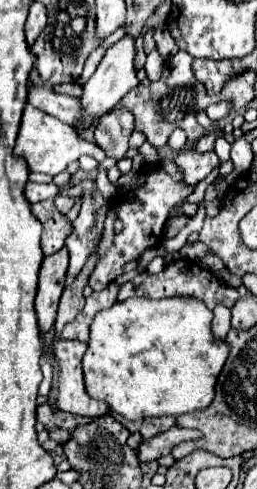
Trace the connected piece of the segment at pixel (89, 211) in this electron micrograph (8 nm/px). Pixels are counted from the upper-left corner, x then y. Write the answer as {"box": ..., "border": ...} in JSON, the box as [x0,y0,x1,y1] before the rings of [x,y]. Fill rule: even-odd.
{"box":[62,179,108,285],"border":[[[86,179],[62,193],[70,195],[70,197],[80,197],[80,195],[84,197],[80,215],[74,221],[72,237],[68,237],[68,241],[66,241],[66,247],[70,251],[70,267],[68,267],[68,275],[66,275],[66,285],[70,285],[76,279],[76,275],[80,273],[80,269],[84,267],[84,263],[88,261],[88,257],[98,247],[100,235],[104,229],[104,219],[108,213],[108,203],[106,203],[106,199],[102,199],[100,191],[96,189],[94,179]]]}

